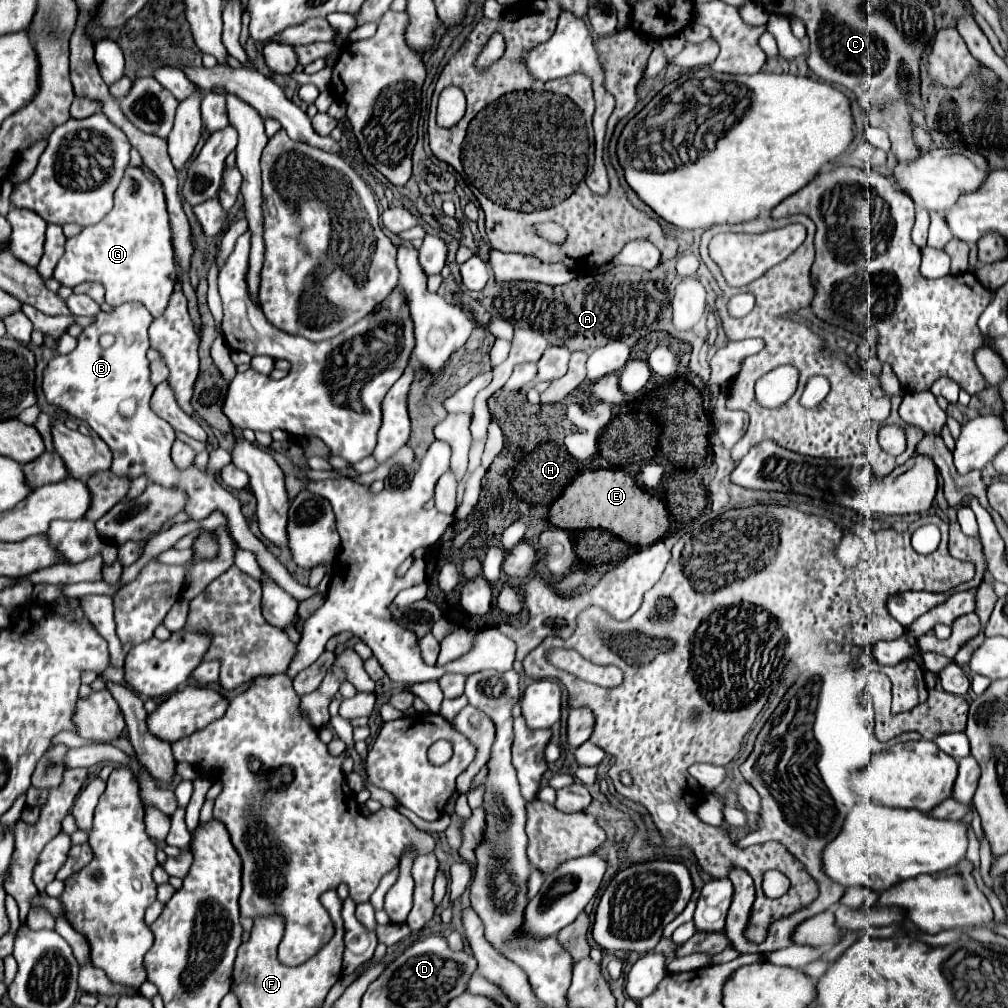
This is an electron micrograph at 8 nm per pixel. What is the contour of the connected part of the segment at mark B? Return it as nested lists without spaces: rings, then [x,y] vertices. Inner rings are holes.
[[[124,303],[120,307],[114,307],[110,313],[98,313],[96,321],[88,327],[78,337],[78,347],[62,357],[54,357],[48,367],[44,369],[44,395],[48,403],[58,405],[60,409],[68,411],[70,415],[86,421],[112,449],[114,461],[112,461],[112,471],[116,475],[128,475],[130,479],[148,475],[150,481],[160,483],[160,485],[178,485],[186,489],[188,493],[188,503],[186,503],[186,513],[194,519],[200,521],[208,517],[214,509],[220,509],[228,521],[230,529],[236,535],[236,541],[242,549],[248,549],[256,555],[260,567],[270,573],[270,577],[292,597],[298,601],[308,599],[316,593],[326,594],[331,582],[331,575],[323,577],[320,584],[315,588],[304,587],[298,581],[290,577],[286,567],[264,547],[260,539],[256,539],[248,523],[240,511],[240,501],[226,491],[222,485],[214,483],[214,471],[220,469],[222,465],[232,463],[230,451],[224,449],[214,449],[210,453],[210,463],[208,463],[208,473],[200,473],[196,467],[190,467],[186,471],[178,471],[170,459],[170,447],[176,439],[174,429],[160,419],[156,413],[150,409],[150,399],[154,393],[154,383],[150,381],[150,361],[146,359],[146,351],[150,349],[150,339],[148,339],[148,327],[152,323],[152,315],[144,305],[136,303]]]

